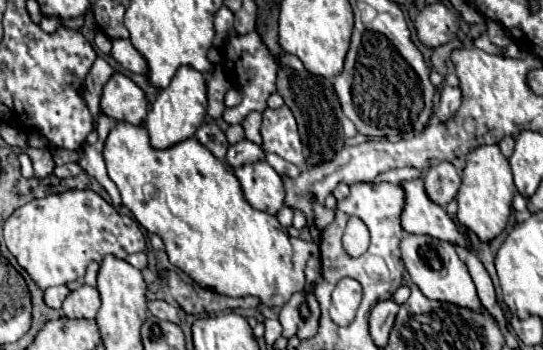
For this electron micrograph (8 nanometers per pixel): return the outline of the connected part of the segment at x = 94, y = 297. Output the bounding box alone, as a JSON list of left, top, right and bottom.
[61,284,101,318]

